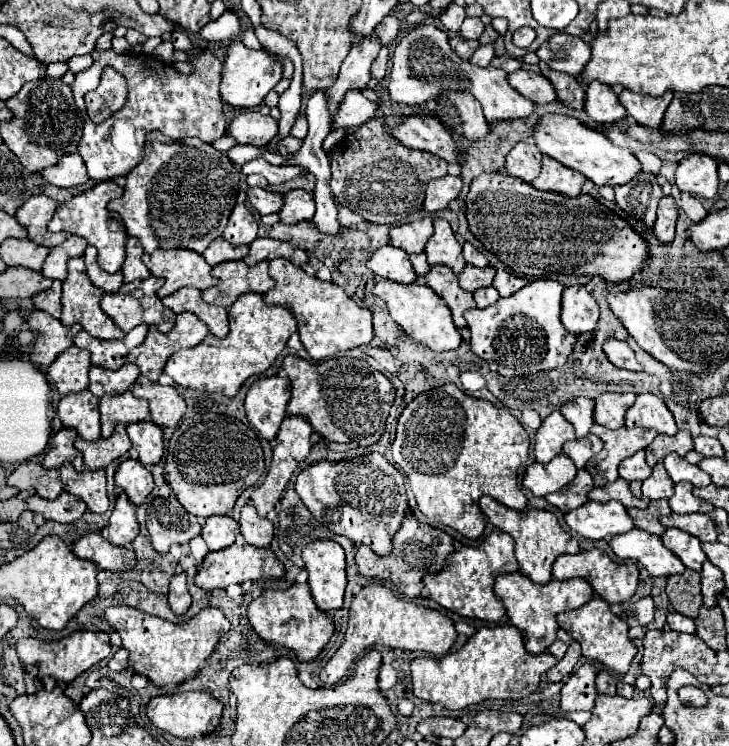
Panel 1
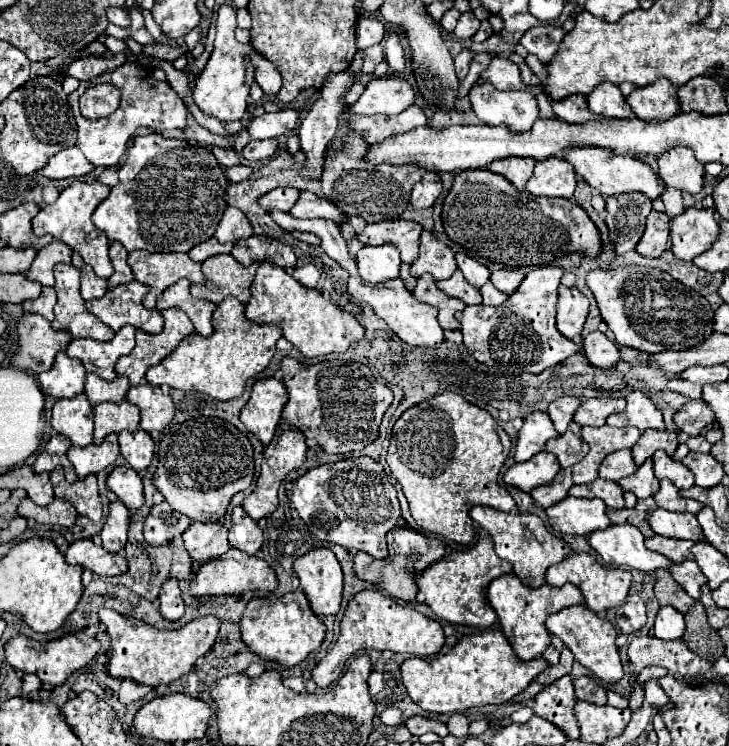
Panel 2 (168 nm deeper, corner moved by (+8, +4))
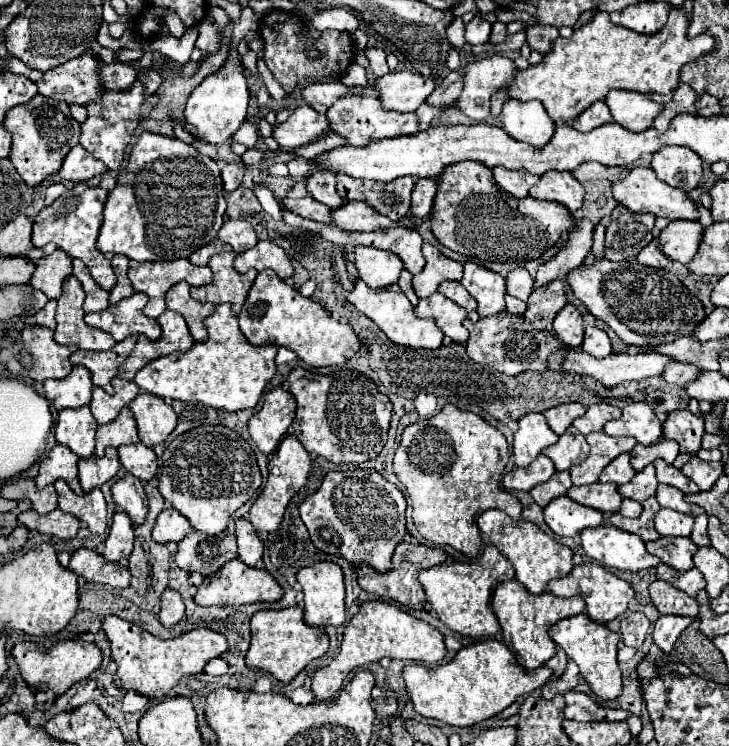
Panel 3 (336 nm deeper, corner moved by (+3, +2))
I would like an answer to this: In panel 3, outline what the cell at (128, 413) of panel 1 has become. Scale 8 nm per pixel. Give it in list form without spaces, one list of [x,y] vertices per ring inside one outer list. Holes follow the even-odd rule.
[[[124,407],[120,411],[118,419],[114,419],[114,423],[98,427],[98,431],[96,431],[96,453],[94,455],[102,457],[106,447],[118,449],[120,445],[130,445],[130,443],[138,443],[138,431],[136,431],[134,415],[128,411],[128,407]]]

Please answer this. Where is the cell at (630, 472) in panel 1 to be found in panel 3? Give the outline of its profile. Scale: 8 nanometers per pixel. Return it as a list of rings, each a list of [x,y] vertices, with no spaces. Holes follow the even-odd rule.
[[[624,453],[618,459],[614,459],[610,465],[606,465],[606,469],[602,469],[600,473],[600,481],[610,481],[616,485],[624,485],[634,477],[634,469],[630,467],[630,455]]]

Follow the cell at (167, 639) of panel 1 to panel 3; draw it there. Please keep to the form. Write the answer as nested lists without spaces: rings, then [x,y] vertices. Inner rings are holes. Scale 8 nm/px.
[[[110,615],[102,619],[102,629],[110,641],[112,659],[118,665],[118,671],[116,671],[116,681],[120,683],[118,687],[124,691],[132,689],[140,695],[146,695],[148,699],[164,697],[172,687],[178,685],[180,677],[202,673],[204,665],[210,659],[220,657],[228,649],[224,635],[214,633],[208,627],[198,627],[174,639],[162,641],[142,631],[138,625]]]

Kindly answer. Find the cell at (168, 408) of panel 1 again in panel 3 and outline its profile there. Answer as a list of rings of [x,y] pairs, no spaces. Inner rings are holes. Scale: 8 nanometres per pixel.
[[[140,393],[128,407],[134,413],[140,441],[146,447],[160,445],[176,427],[176,413],[164,399],[154,399],[154,395]]]

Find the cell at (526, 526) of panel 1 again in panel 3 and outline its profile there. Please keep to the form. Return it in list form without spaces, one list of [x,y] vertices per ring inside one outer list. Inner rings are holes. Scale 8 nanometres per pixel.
[[[488,509],[478,517],[478,529],[490,539],[492,545],[496,545],[502,555],[506,555],[514,567],[516,567],[516,579],[532,593],[540,595],[546,591],[548,581],[564,577],[572,571],[572,551],[566,545],[556,543],[552,537],[548,537],[544,531],[540,531],[534,523],[530,521],[514,521],[510,519],[504,511],[498,509]]]

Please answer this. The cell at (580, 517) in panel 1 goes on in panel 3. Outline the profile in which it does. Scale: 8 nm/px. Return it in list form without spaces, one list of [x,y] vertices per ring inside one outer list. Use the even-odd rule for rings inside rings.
[[[564,495],[552,499],[552,503],[544,509],[544,521],[556,535],[576,537],[586,527],[602,525],[602,513]]]

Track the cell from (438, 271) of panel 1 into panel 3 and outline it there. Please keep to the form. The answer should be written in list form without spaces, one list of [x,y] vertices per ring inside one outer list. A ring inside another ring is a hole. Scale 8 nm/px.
[[[434,293],[428,299],[420,299],[414,313],[416,317],[434,319],[442,333],[454,343],[468,341],[468,329],[462,325],[462,321],[466,319],[466,311],[462,311],[462,307],[458,307],[456,303],[450,303],[450,299],[446,299],[442,293]]]

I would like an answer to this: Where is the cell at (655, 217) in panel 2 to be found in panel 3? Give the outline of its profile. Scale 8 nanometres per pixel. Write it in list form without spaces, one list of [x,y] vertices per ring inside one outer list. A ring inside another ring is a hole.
[[[656,241],[648,243],[648,245],[638,253],[636,259],[638,259],[638,263],[648,265],[648,267],[656,267],[656,269],[666,269],[666,265],[668,265],[668,259],[658,251]]]

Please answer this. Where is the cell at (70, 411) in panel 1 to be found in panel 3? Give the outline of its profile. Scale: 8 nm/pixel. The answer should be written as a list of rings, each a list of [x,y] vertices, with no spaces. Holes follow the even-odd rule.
[[[90,407],[80,409],[62,409],[56,421],[56,441],[70,447],[74,455],[80,459],[88,459],[94,455],[94,433],[96,419],[90,415]]]

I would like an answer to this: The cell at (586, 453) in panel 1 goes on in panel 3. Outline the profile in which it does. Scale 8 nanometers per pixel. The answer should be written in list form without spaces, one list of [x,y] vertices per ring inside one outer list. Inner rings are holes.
[[[570,427],[564,435],[560,435],[558,443],[542,449],[542,453],[552,459],[556,471],[566,471],[586,459],[588,443],[576,427]]]

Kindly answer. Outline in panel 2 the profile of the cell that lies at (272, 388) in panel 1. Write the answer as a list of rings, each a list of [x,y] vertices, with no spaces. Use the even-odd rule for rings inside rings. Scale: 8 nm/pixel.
[[[259,379],[251,389],[251,397],[241,411],[241,421],[249,433],[253,433],[261,443],[269,443],[275,435],[275,427],[281,419],[281,409],[287,401],[287,389],[283,381]]]

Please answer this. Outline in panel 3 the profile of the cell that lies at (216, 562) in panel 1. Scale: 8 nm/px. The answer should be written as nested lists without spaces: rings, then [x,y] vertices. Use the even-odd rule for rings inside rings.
[[[234,559],[232,563],[226,563],[222,571],[206,577],[202,585],[198,587],[198,593],[194,601],[200,607],[238,607],[238,605],[250,605],[250,603],[274,603],[282,599],[282,587],[274,581],[274,577],[266,569],[256,569],[256,567],[246,567],[240,559]]]

